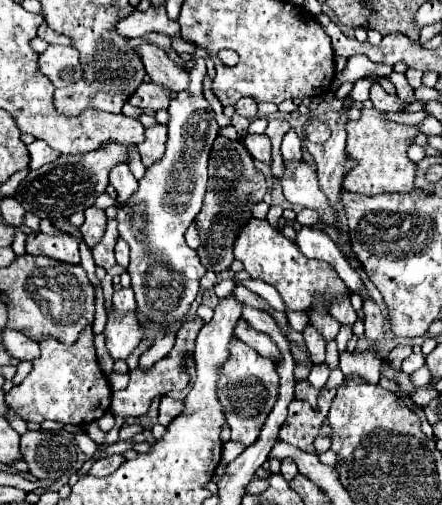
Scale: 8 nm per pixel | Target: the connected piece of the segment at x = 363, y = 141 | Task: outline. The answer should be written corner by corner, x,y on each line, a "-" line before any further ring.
363,109
359,121
347,123
347,155
359,161
353,173
345,175
343,189
361,195
379,195
385,191
411,191
415,181
415,163
407,159
407,147
419,133
413,125
397,125
385,121
377,109

